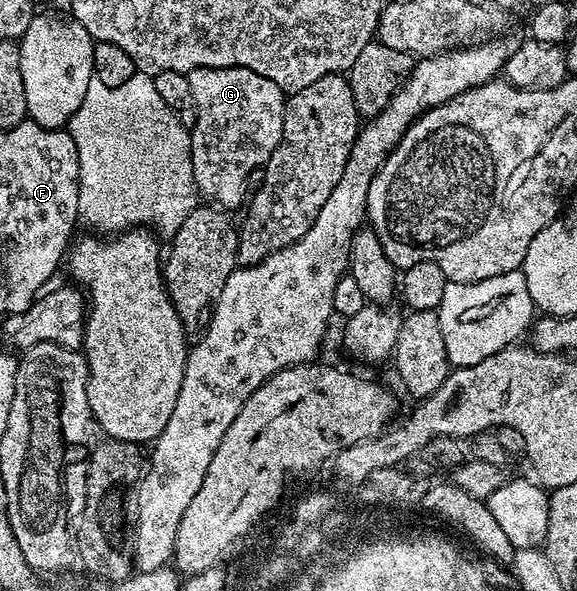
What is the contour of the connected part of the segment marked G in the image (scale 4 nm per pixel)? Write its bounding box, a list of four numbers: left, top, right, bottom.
[188,68,286,209]

